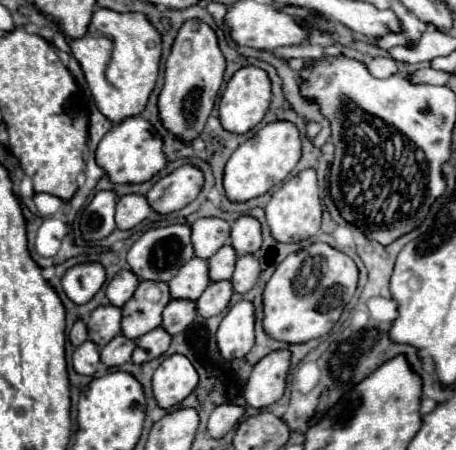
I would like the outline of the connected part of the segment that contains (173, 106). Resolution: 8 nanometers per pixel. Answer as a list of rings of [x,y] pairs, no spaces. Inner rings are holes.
[[[185,21],[179,29],[173,49],[165,63],[165,85],[159,95],[159,117],[165,129],[173,131],[183,141],[193,141],[211,115],[217,93],[223,83],[227,61],[219,49],[217,33],[201,21]]]

